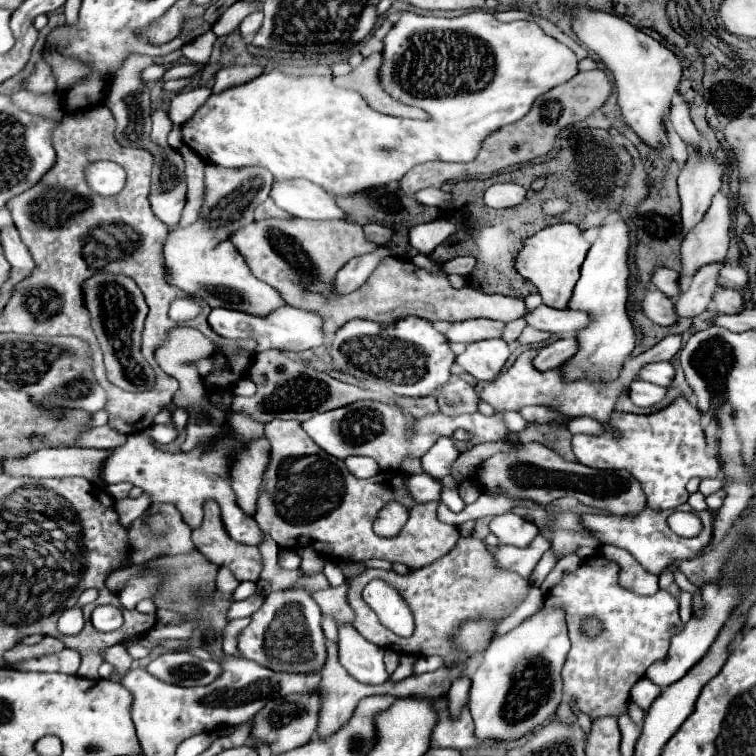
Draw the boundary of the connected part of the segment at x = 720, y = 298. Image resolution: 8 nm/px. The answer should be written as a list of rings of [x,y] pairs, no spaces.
[[[719,288],[713,294],[713,302],[717,304],[721,314],[737,314],[743,308],[743,298],[739,290],[729,290],[729,288]]]

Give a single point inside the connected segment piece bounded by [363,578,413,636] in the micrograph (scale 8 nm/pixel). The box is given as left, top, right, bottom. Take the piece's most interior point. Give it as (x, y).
(384, 601)

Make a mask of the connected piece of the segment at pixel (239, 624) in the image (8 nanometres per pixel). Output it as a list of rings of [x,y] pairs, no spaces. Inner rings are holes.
[[[237,618],[227,622],[227,626],[223,628],[223,652],[225,654],[233,654],[239,656],[237,652],[237,636],[241,634],[241,630],[245,630],[249,624],[249,618]]]

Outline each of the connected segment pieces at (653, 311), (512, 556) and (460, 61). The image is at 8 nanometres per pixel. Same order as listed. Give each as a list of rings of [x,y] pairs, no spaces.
[[[647,290],[641,300],[643,314],[659,326],[671,326],[677,322],[677,314],[671,298],[661,294],[659,290]]]
[[[537,536],[529,546],[525,548],[517,548],[517,546],[505,546],[505,544],[499,544],[495,550],[493,550],[493,558],[497,562],[497,568],[499,570],[511,570],[523,578],[529,578],[535,564],[539,562],[539,558],[543,556],[543,552],[549,548],[551,544],[543,538],[543,536]]]
[[[483,10],[469,12],[469,14],[463,14],[457,18],[437,18],[437,16],[421,16],[415,12],[401,12],[399,20],[391,26],[387,36],[383,38],[383,62],[379,68],[379,76],[389,76],[389,80],[393,80],[393,100],[425,110],[429,114],[427,120],[395,118],[395,116],[379,114],[373,108],[369,108],[369,104],[363,100],[363,96],[357,90],[339,88],[327,76],[291,76],[291,74],[285,74],[285,72],[275,68],[271,72],[263,72],[261,76],[253,78],[251,82],[231,86],[219,94],[211,94],[205,100],[205,104],[201,104],[195,110],[195,114],[187,122],[183,122],[181,132],[183,132],[183,142],[193,152],[197,152],[203,160],[213,162],[217,166],[225,166],[225,168],[261,166],[261,168],[267,168],[275,178],[305,178],[313,184],[323,186],[327,192],[331,192],[335,196],[341,196],[341,194],[345,196],[345,194],[355,194],[355,192],[365,190],[365,188],[383,186],[389,182],[399,182],[405,176],[405,172],[409,172],[413,166],[429,162],[429,160],[443,160],[443,162],[471,162],[471,160],[475,160],[475,156],[481,150],[483,140],[489,134],[493,134],[495,130],[499,130],[505,124],[511,124],[511,122],[517,122],[519,118],[523,118],[523,114],[527,114],[527,110],[531,108],[533,100],[539,94],[545,94],[553,86],[567,82],[577,72],[579,72],[577,70],[577,56],[559,40],[555,40],[553,36],[547,36],[535,22],[529,22],[529,20],[499,22],[491,12],[483,12]]]

